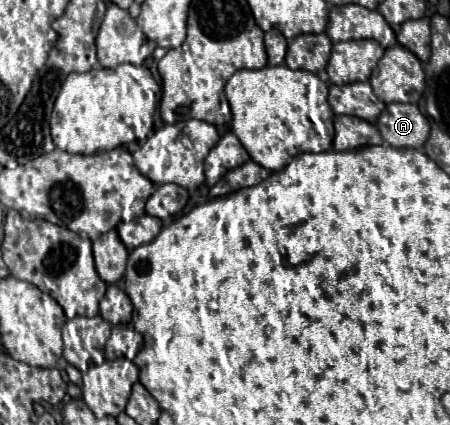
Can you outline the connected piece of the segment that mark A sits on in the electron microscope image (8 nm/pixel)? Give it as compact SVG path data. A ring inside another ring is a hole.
M388 103L376 127L392 147L422 149L430 135L430 121L412 103Z

